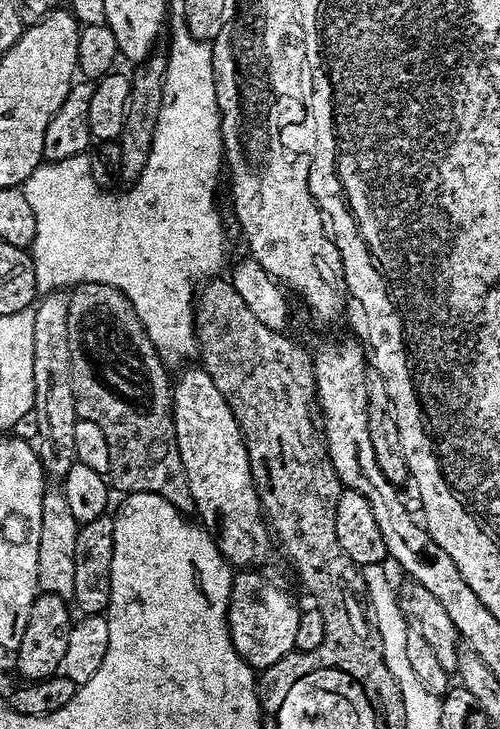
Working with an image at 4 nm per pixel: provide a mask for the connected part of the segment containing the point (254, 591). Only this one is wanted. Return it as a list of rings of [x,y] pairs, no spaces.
[[[240,570],[232,577],[232,589],[228,599],[228,633],[234,642],[234,650],[254,670],[263,670],[274,666],[288,652],[294,649],[294,637],[298,630],[298,618],[302,611],[301,605],[292,601],[292,596],[280,584],[275,584],[260,570]]]

